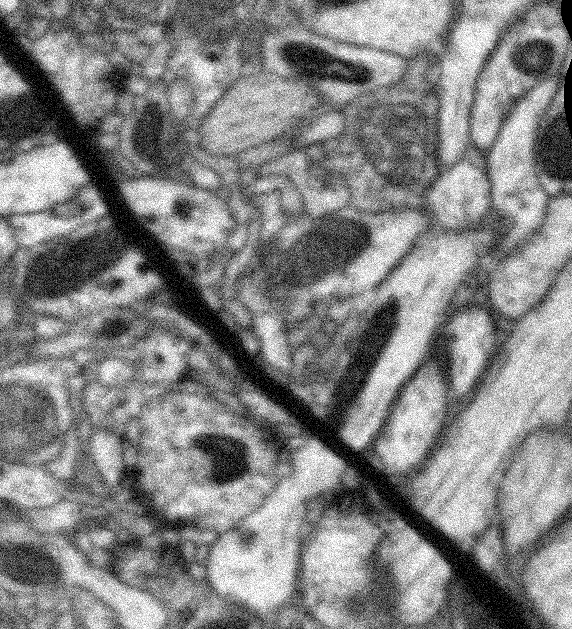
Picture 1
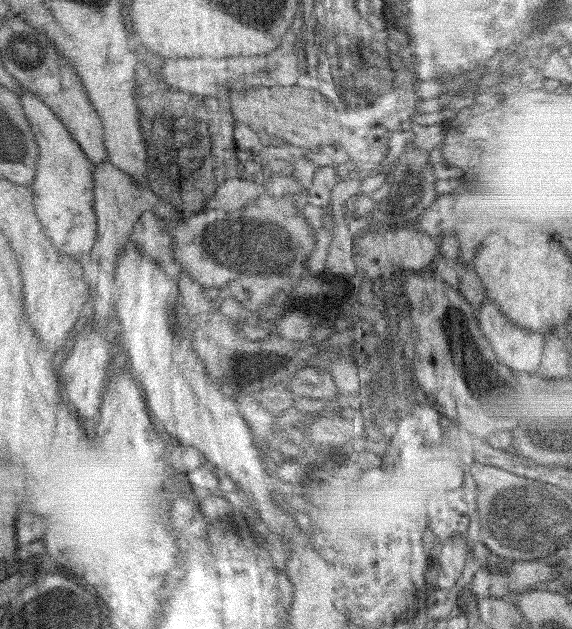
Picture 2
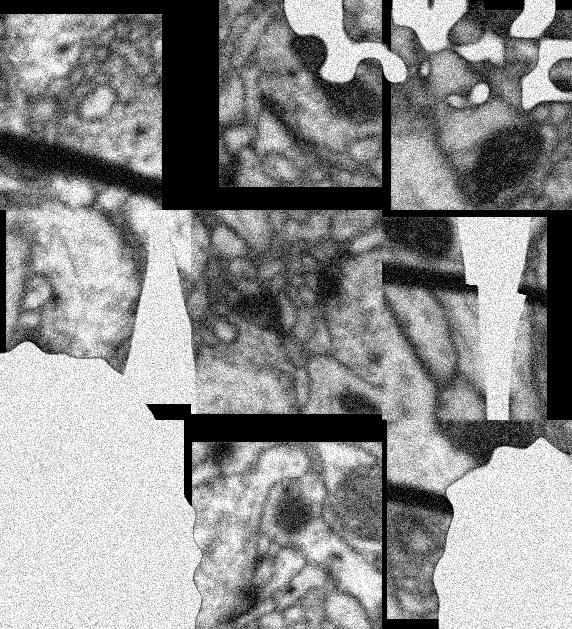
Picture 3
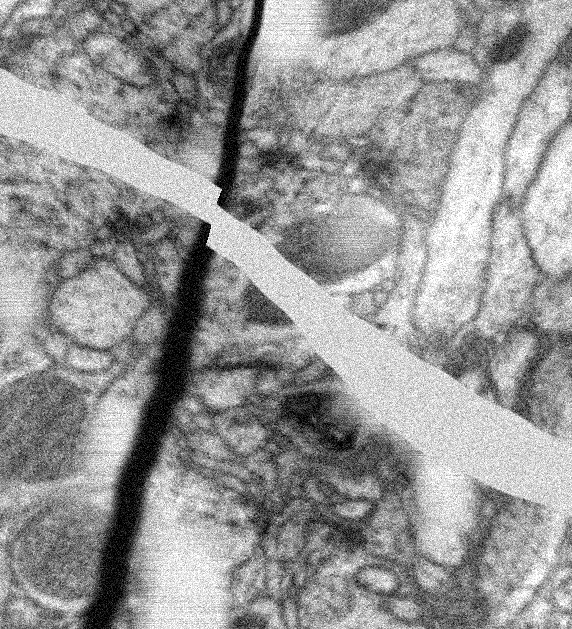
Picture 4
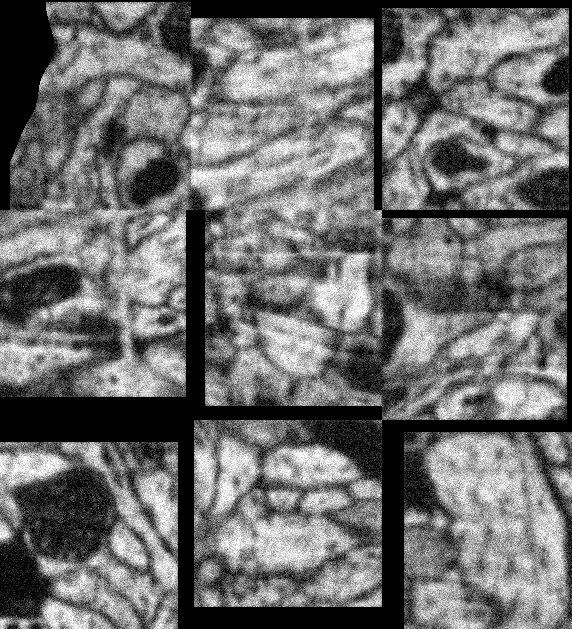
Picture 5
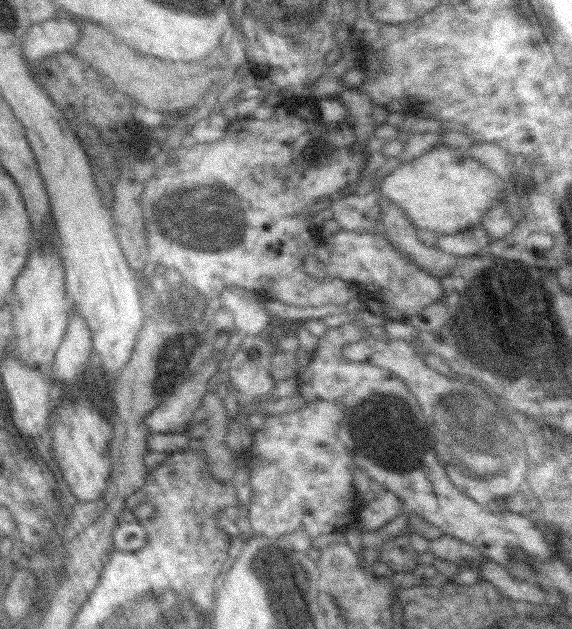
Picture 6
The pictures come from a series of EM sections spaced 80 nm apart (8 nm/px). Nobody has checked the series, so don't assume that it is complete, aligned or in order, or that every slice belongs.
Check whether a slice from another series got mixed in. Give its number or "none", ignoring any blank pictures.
5

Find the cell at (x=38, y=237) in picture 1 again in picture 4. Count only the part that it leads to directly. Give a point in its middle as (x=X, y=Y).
(x=82, y=358)

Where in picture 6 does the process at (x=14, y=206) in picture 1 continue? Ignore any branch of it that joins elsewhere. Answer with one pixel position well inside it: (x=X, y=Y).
(x=448, y=195)

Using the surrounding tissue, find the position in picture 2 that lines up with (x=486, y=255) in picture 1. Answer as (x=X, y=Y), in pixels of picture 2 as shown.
(x=90, y=247)

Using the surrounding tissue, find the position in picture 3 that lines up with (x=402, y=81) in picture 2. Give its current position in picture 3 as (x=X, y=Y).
(x=10, y=92)

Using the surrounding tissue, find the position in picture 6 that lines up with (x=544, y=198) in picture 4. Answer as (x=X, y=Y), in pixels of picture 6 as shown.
(x=0, y=187)

